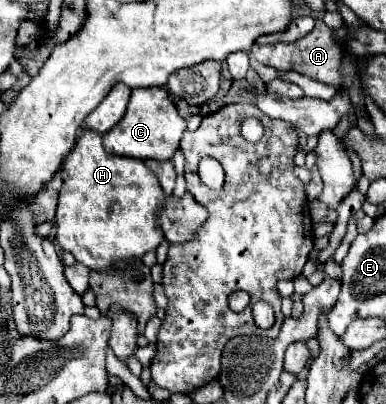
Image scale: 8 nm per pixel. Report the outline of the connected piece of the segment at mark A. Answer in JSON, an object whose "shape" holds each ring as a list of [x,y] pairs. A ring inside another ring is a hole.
{"shape":[[[317,19],[315,21],[315,29],[303,37],[301,41],[295,43],[273,43],[273,45],[259,45],[255,43],[255,47],[251,47],[251,55],[255,57],[255,61],[275,67],[279,71],[297,71],[305,77],[311,77],[315,81],[327,83],[327,85],[335,85],[339,87],[341,83],[341,75],[339,75],[339,67],[341,67],[341,57],[343,57],[343,47],[337,45],[331,39],[331,29]]]}

